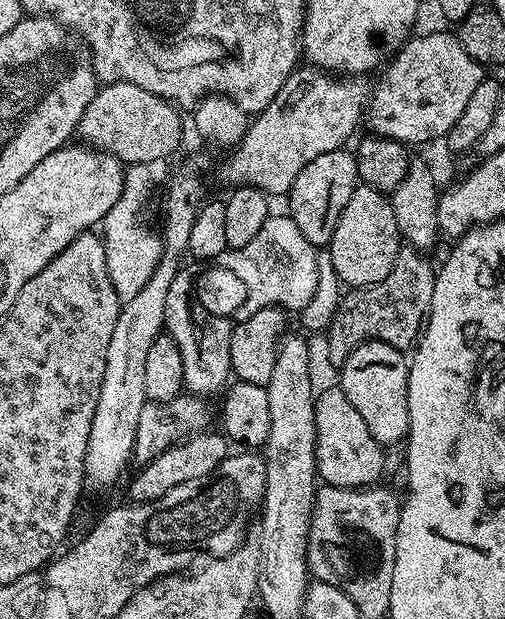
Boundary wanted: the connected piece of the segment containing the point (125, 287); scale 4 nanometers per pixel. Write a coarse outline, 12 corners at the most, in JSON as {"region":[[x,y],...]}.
{"region":[[150,165],[126,166],[121,195],[101,222],[109,279],[133,299],[163,257],[143,229],[155,185]]}

